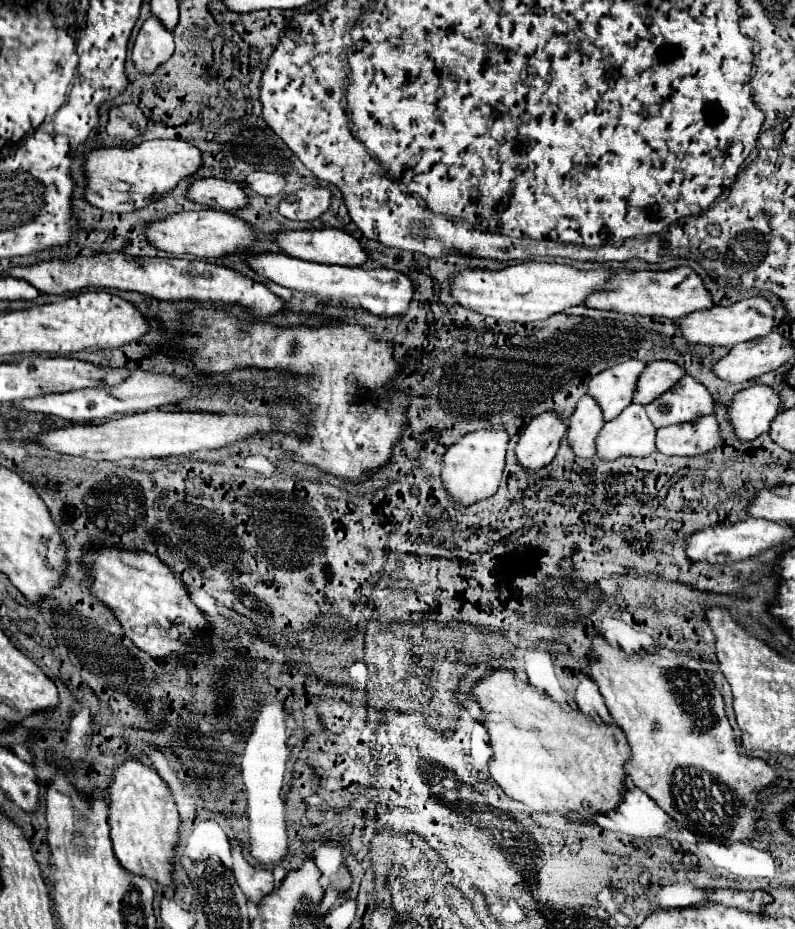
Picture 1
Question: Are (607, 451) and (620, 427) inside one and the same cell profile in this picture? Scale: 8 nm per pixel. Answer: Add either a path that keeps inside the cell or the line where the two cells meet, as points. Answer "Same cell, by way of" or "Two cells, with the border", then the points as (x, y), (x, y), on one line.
Same cell, by way of (612, 439)

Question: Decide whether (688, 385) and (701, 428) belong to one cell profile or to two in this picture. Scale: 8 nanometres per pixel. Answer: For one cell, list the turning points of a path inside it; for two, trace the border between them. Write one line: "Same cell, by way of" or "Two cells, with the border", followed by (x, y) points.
Two cells, with the border (657, 428), (669, 427), (670, 425), (679, 425), (682, 423), (695, 421), (696, 419), (699, 419), (700, 417), (706, 415), (714, 414)

